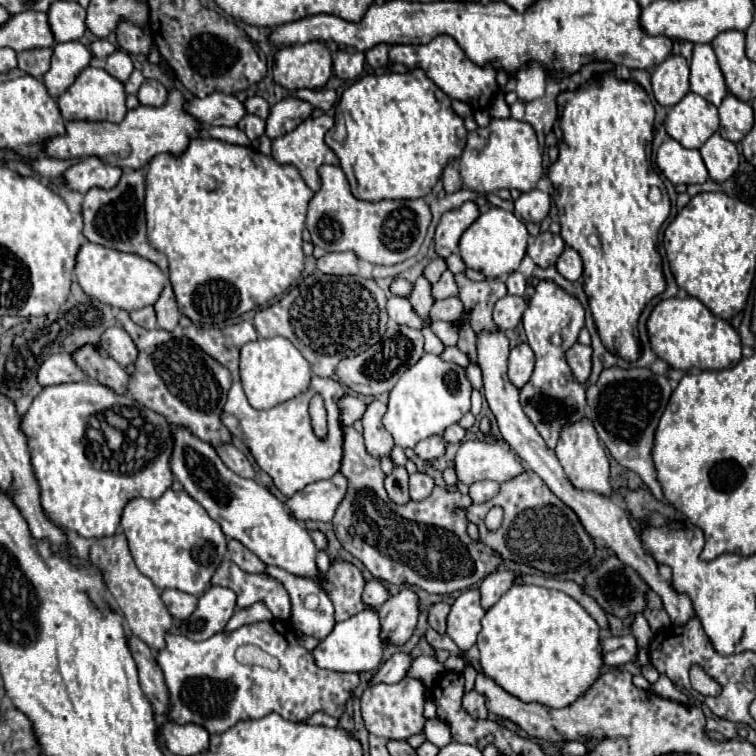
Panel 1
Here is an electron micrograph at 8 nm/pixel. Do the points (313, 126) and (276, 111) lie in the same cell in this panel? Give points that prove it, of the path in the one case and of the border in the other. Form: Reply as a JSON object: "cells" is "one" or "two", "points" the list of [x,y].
{"cells":"two","points":[[273,141],[275,138],[280,138],[292,132],[303,120],[316,113]]}

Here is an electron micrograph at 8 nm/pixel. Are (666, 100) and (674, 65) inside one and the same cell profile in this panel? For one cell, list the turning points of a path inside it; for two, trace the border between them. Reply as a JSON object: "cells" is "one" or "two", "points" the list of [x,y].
{"cells":"one","points":[[668,83]]}

